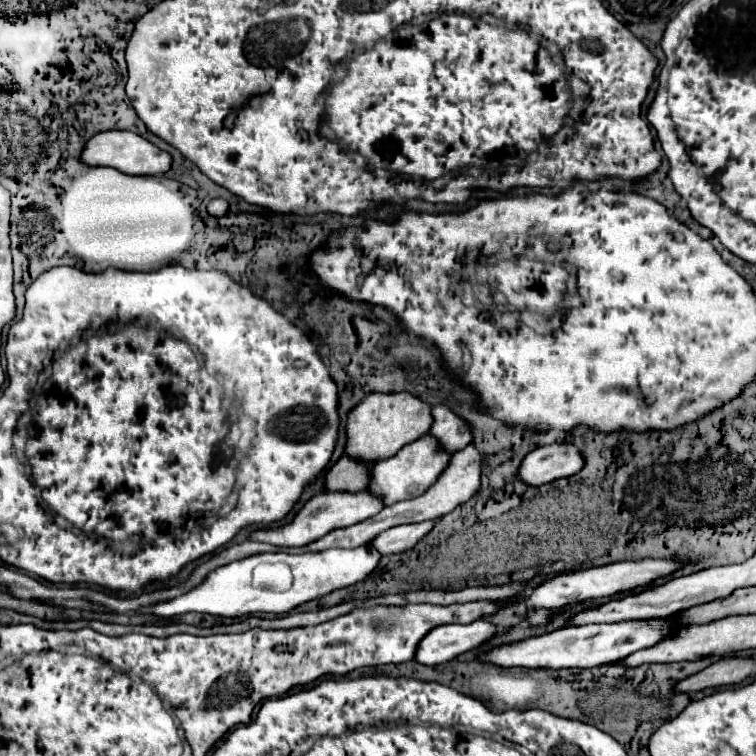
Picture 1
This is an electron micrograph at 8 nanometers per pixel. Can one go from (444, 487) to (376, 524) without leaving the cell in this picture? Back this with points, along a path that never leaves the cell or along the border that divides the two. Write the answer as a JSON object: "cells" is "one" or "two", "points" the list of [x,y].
{"cells":"one","points":[[379,525]]}

